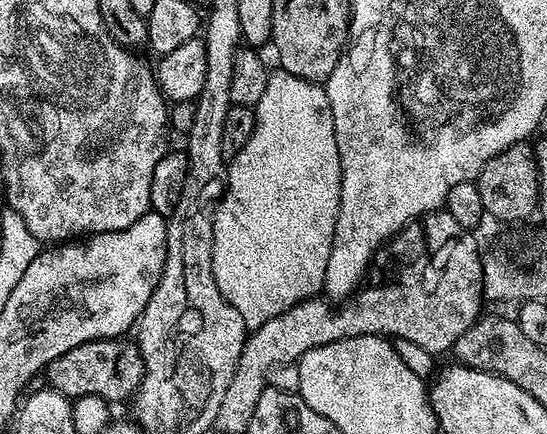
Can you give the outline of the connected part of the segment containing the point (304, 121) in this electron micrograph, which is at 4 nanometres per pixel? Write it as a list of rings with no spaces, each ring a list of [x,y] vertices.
[[[275,70],[268,75],[265,82],[265,94],[261,94],[261,102],[254,106],[255,125],[249,142],[245,142],[243,149],[230,161],[227,169],[227,186],[222,200],[215,205],[215,225],[213,226],[213,274],[215,285],[221,294],[241,314],[245,326],[254,330],[265,326],[269,318],[277,318],[285,310],[303,300],[310,300],[316,295],[315,291],[323,288],[325,266],[329,266],[329,250],[333,246],[333,234],[337,226],[337,214],[341,202],[341,158],[337,150],[337,138],[333,130],[333,110],[329,106],[327,89],[322,83],[313,80],[302,80],[293,74],[282,70]]]

